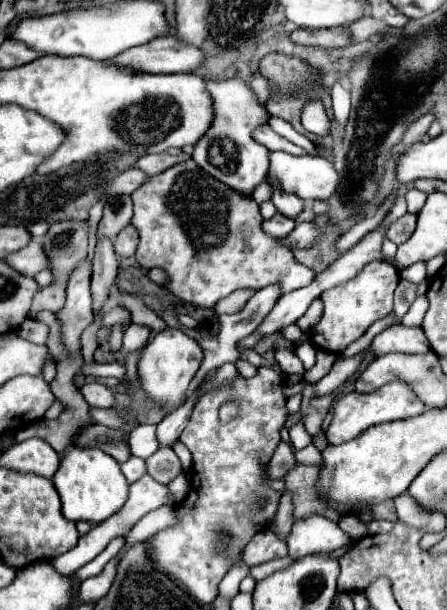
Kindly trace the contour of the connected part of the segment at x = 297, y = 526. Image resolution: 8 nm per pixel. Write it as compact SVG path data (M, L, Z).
M309 516L295 520L285 542L289 546L291 558L301 558L313 552L333 552L349 544L349 536L333 520L323 516Z

